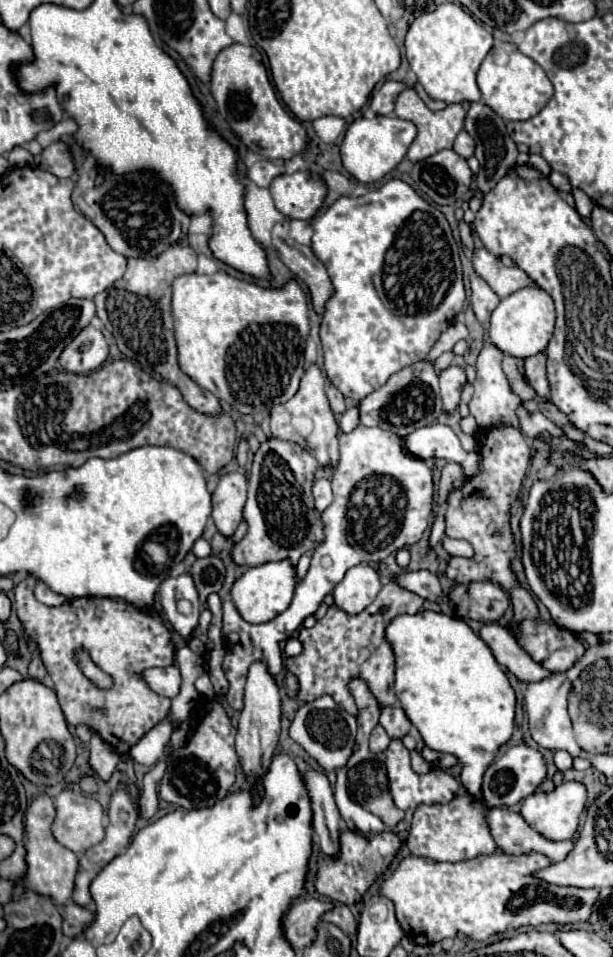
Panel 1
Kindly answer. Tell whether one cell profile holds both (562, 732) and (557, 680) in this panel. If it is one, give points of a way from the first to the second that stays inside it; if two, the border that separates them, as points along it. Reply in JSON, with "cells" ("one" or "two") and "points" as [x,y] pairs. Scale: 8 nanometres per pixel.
{"cells":"one","points":[[552,698]]}

